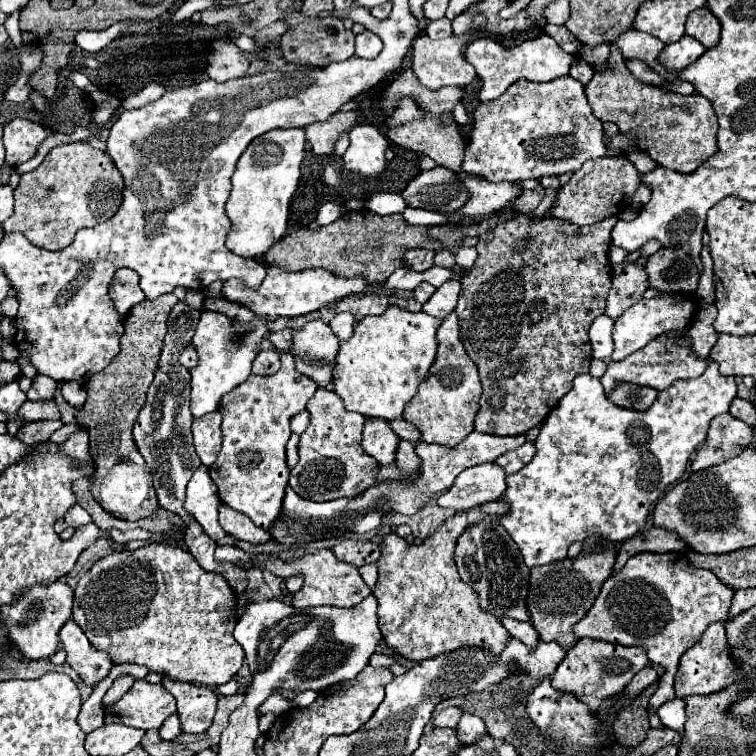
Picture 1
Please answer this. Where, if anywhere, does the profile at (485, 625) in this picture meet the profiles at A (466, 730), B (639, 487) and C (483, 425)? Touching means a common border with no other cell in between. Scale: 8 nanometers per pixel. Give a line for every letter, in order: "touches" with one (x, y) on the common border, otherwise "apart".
A: apart
B: touches (506, 505)
C: apart

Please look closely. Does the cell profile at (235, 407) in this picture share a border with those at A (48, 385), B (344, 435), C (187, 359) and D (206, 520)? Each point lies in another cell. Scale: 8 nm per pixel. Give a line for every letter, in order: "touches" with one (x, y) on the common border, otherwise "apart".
A: apart
B: touches (311, 397)
C: apart
D: touches (215, 484)

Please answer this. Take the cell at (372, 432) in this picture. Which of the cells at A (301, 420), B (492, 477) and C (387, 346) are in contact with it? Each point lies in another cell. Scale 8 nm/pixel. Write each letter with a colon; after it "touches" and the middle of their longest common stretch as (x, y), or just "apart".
A: apart
B: apart
C: touches (378, 417)

